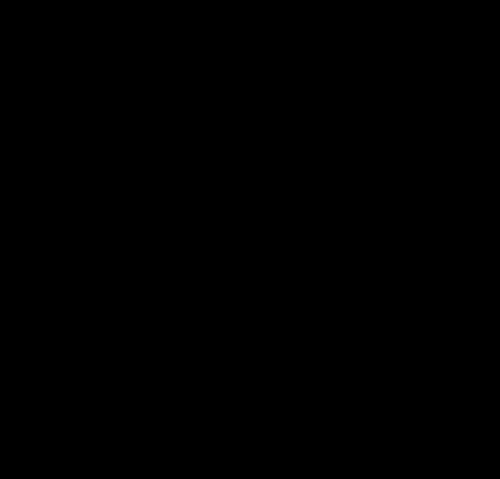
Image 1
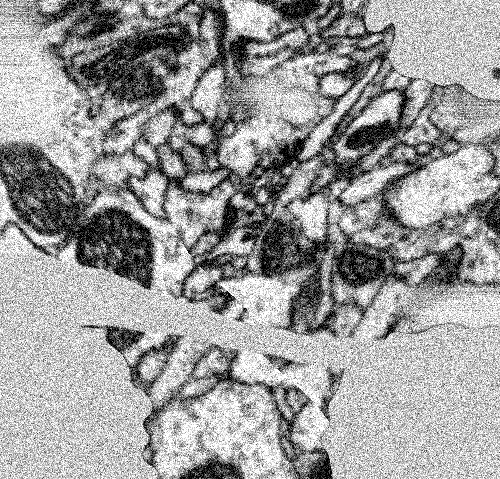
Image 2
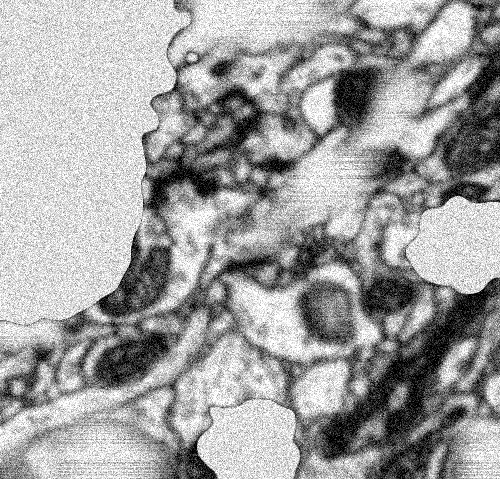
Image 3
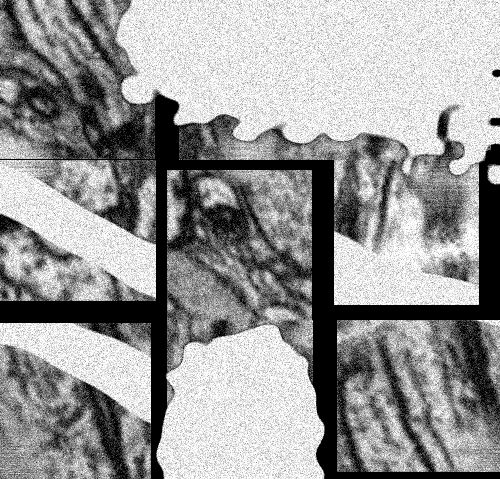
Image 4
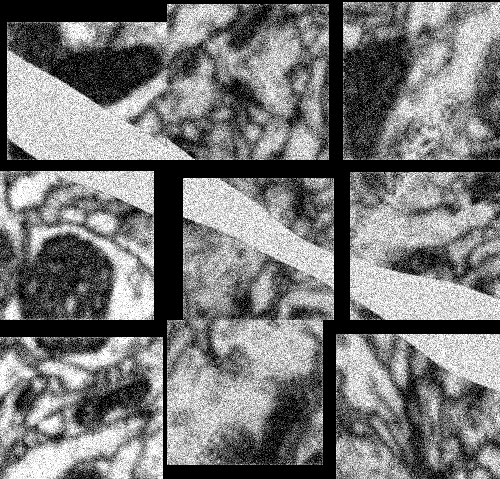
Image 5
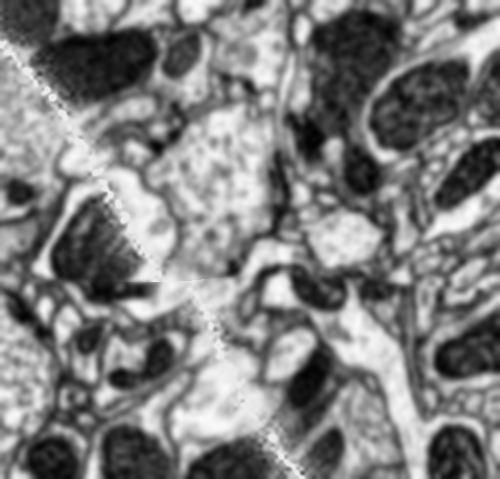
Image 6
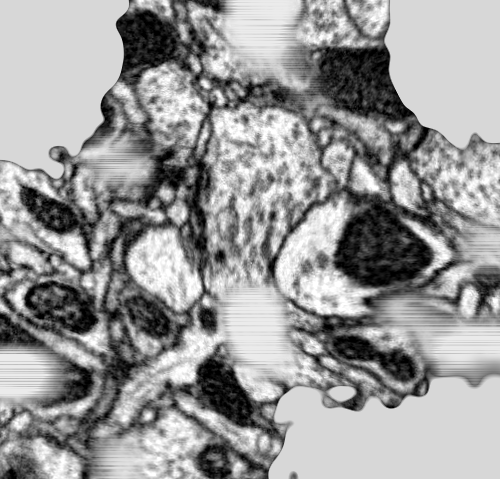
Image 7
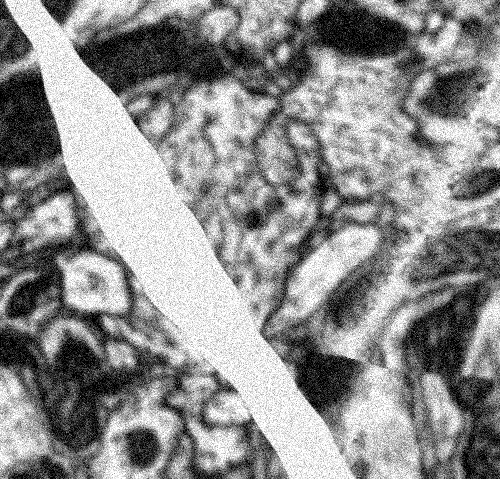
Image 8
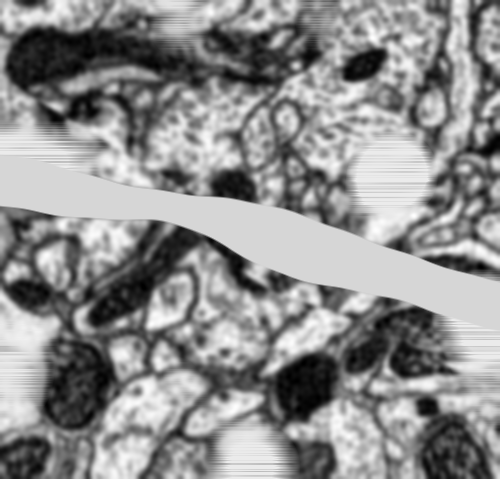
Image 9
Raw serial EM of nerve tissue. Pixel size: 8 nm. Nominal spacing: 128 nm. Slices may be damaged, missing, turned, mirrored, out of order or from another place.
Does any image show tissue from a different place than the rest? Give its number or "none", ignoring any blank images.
4

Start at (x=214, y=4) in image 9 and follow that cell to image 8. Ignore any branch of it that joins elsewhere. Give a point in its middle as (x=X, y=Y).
(x=214, y=28)

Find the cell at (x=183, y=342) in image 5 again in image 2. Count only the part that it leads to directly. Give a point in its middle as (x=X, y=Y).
(x=214, y=364)

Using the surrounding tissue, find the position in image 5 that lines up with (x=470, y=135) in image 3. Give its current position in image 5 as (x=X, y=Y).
(x=492, y=91)

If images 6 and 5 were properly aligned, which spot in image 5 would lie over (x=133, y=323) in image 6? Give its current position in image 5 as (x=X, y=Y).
(x=79, y=369)

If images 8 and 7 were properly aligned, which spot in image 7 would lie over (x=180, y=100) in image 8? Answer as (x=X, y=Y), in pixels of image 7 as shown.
(x=315, y=128)

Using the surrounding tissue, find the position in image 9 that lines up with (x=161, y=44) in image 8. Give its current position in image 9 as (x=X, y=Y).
(x=135, y=43)

